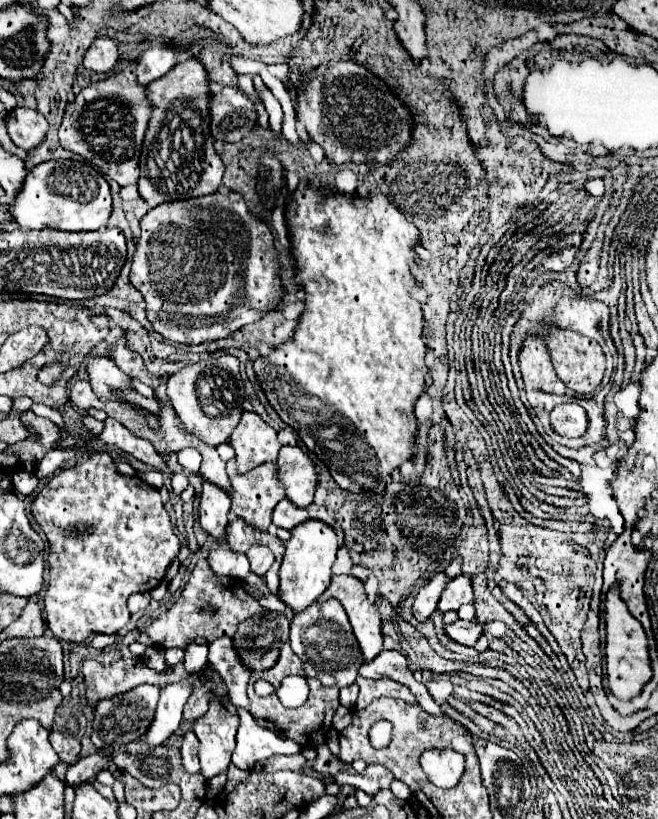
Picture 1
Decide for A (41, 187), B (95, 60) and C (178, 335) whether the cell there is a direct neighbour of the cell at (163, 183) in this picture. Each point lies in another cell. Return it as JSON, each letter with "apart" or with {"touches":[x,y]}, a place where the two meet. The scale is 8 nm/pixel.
{"A":"apart","B":"apart","C":{"touches":[186,198]}}

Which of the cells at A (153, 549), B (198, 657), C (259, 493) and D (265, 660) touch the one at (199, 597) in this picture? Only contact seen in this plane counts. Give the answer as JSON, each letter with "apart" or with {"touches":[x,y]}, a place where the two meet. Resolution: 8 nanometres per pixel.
{"A":"apart","B":{"touches":[196,643]},"C":"apart","D":{"touches":[246,620]}}

